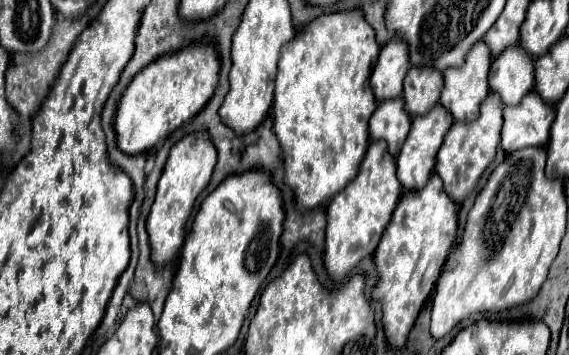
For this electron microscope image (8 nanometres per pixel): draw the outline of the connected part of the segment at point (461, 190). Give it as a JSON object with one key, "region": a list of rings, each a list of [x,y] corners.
{"region":[[[490,90],[486,100],[480,104],[480,116],[474,122],[456,122],[448,130],[448,136],[444,136],[444,144],[440,146],[438,158],[436,158],[436,174],[444,182],[444,190],[452,200],[458,204],[472,194],[476,188],[482,172],[492,164],[496,156],[496,148],[500,142],[500,128],[502,128],[502,100],[496,96],[496,92]]]}

